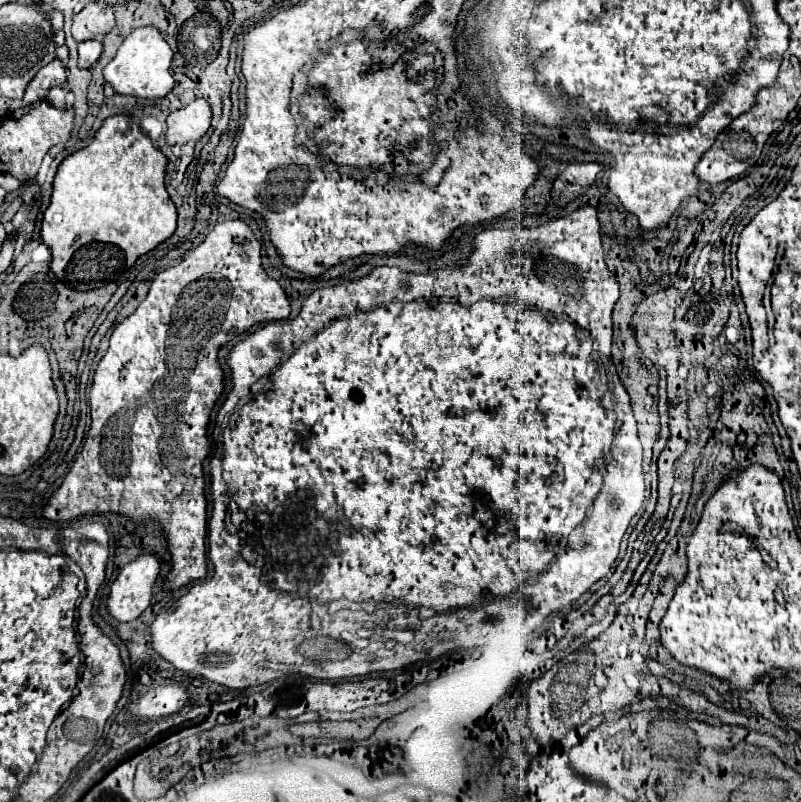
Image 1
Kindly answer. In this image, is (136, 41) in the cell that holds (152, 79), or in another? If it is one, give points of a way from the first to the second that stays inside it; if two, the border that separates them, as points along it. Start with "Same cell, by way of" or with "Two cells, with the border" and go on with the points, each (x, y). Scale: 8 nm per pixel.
Same cell, by way of (148, 60)

